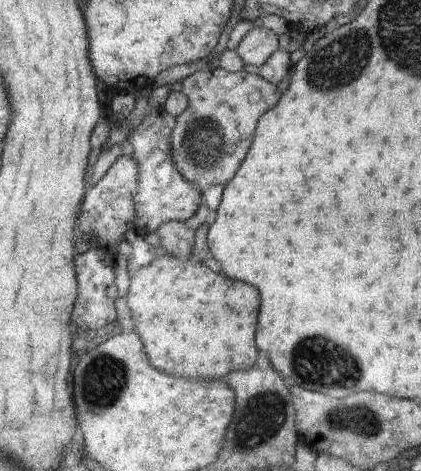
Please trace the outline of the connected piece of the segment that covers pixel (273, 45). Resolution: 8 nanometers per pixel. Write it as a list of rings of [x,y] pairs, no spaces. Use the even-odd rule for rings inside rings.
[[[254,27],[242,38],[236,49],[249,65],[249,70],[256,71],[279,51],[279,37],[267,27]]]

